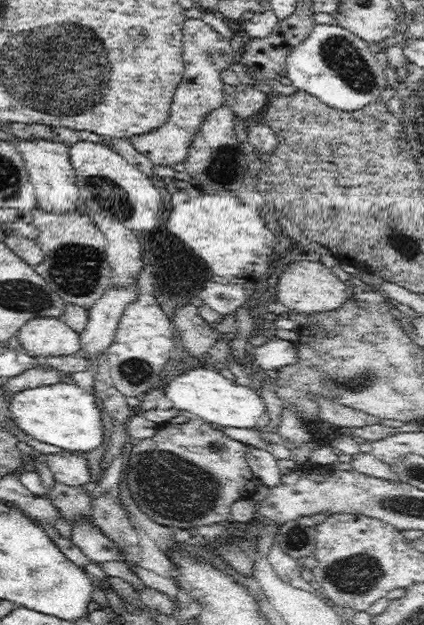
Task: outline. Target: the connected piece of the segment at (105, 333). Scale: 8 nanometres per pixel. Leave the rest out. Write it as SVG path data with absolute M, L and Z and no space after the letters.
M138 284L120 288L111 286L95 304L89 308L89 320L85 332L80 335L80 348L89 353L89 359L106 355L113 342L120 317L126 306L138 298Z

